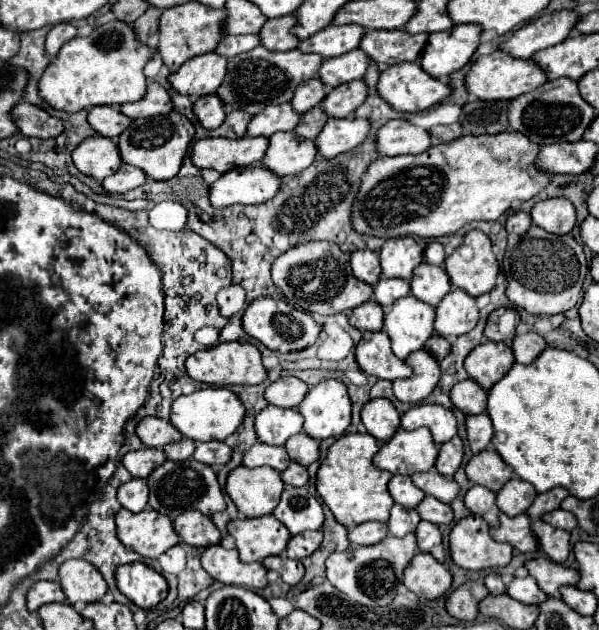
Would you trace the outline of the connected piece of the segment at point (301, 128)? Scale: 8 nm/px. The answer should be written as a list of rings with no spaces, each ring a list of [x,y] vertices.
[[[313,107],[311,111],[307,111],[301,117],[301,123],[295,127],[295,133],[303,139],[311,139],[315,141],[315,135],[319,135],[319,131],[323,129],[323,123],[327,121],[327,117],[323,115],[321,107]]]

